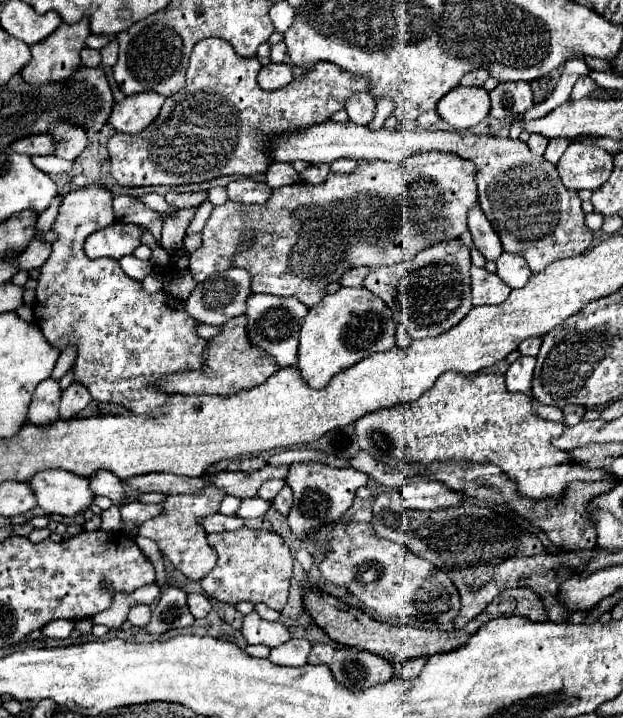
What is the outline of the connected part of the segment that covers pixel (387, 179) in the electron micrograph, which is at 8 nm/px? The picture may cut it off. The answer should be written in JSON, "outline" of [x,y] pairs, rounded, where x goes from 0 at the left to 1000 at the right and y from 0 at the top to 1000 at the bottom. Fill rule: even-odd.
{"outline":[[[671,212],[645,226],[581,223],[562,242],[526,242],[526,251],[501,259],[475,253],[443,262],[424,284],[360,281],[347,287],[324,320],[324,343],[305,351],[305,379],[315,393],[337,382],[372,370],[401,379],[404,407],[443,412],[475,412],[488,426],[501,429],[520,412],[520,401],[543,393],[549,379],[568,370],[632,370],[658,362],[681,345],[735,334],[751,320],[751,295],[767,284],[764,240],[754,223],[742,223],[722,212]],[[404,323],[401,340],[388,337],[388,326]]]}

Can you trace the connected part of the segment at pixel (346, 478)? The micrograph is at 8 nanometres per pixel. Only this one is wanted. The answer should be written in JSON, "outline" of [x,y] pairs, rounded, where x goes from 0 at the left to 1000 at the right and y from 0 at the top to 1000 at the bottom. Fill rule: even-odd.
{"outline":[[[510,643],[465,646],[462,660],[459,660],[459,674],[472,685],[472,705],[465,708],[465,716],[462,716],[462,730],[469,741],[485,744],[507,733],[546,724],[552,713],[565,705],[571,682],[578,677],[587,677],[587,671],[591,671],[591,663],[568,652],[530,652]]]}

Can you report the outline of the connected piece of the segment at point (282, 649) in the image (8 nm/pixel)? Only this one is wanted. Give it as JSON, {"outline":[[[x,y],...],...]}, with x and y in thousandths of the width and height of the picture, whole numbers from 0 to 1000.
{"outline":[[[469,889],[433,905],[430,919],[449,928],[488,928],[498,908],[498,894],[491,889]]]}

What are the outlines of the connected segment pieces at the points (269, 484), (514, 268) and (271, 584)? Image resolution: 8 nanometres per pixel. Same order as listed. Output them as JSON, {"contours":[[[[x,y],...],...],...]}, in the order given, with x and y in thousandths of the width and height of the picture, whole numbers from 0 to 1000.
{"contours":[[[[427,669],[417,682],[414,682],[414,691],[424,694],[424,696],[437,696],[456,677],[456,669]]],[[[809,351],[809,354],[799,359],[796,370],[799,370],[796,382],[799,382],[799,384],[806,387],[806,393],[815,396],[819,401],[838,401],[838,398],[848,393],[851,382],[854,382],[851,373],[848,373],[848,368],[844,368],[844,362],[841,362],[838,357],[831,357],[831,354],[815,354],[815,351]]],[[[388,735],[379,741],[334,744],[337,760],[350,769],[347,791],[321,808],[321,816],[337,833],[347,833],[363,841],[395,838],[424,838],[440,850],[453,850],[462,833],[465,805],[469,805],[469,772],[453,747],[430,738]]]]}

